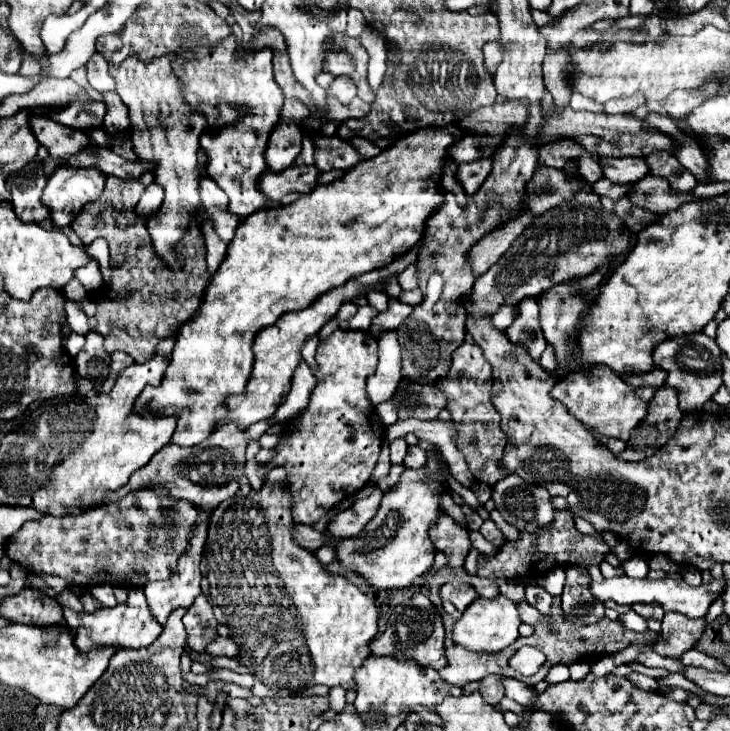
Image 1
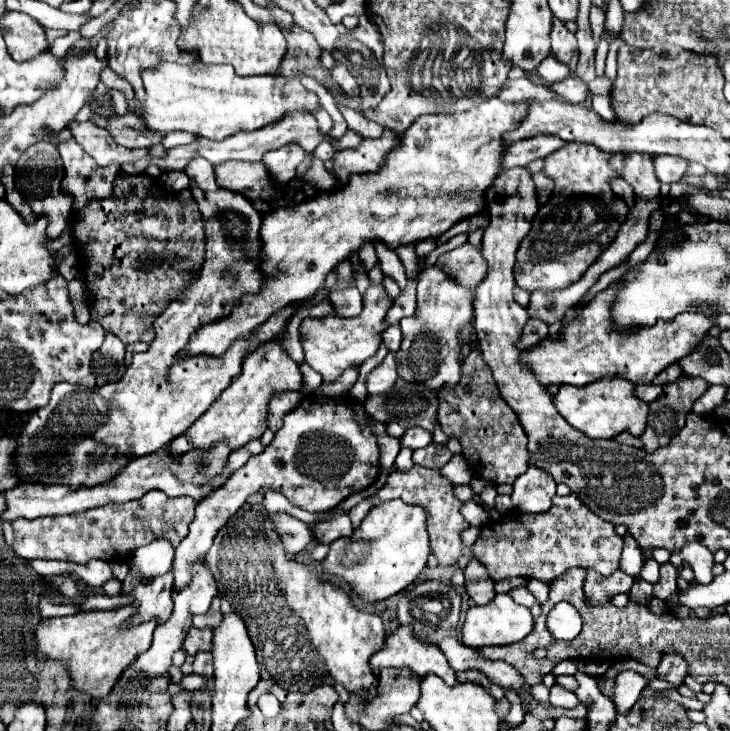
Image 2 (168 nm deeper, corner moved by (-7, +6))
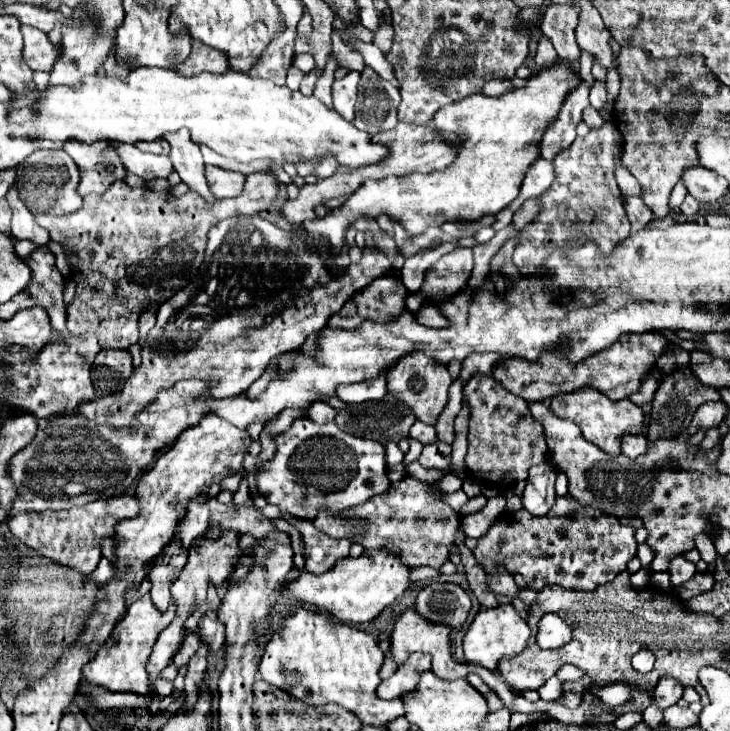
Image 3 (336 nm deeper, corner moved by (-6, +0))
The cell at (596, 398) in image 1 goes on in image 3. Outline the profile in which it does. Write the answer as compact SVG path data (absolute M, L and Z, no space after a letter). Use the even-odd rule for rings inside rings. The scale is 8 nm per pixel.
M585 387L581 391L555 395L551 399L551 411L561 419L569 419L575 425L579 425L581 431L583 431L583 437L587 441L595 443L597 447L601 447L609 455L621 455L623 435L635 435L635 433L641 433L641 429L643 429L643 411L641 411L641 407L637 407L629 399L611 401L603 393L599 393L595 389L585 389Z

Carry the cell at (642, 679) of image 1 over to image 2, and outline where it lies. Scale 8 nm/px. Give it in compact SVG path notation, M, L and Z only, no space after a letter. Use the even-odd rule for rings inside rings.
M626 669L622 671L618 677L618 689L616 689L616 707L624 713L628 707L632 707L636 703L636 699L640 697L640 691L650 683L650 679L646 679L644 675L632 671L632 669Z

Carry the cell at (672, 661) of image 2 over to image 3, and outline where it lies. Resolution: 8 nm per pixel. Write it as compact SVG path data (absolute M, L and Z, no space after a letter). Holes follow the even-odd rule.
M671 677L659 679L659 683L655 687L655 693L653 693L659 711L665 711L667 707L675 705L681 699L681 695L683 695L683 687L675 679L671 679Z

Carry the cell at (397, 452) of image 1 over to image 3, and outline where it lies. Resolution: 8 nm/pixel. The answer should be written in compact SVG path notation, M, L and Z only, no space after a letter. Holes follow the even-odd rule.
M419 421L413 423L413 427L411 427L411 437L417 439L417 441L421 441L423 445L427 445L427 443L435 443L435 441L437 441L435 427L425 425L425 423L419 423Z

